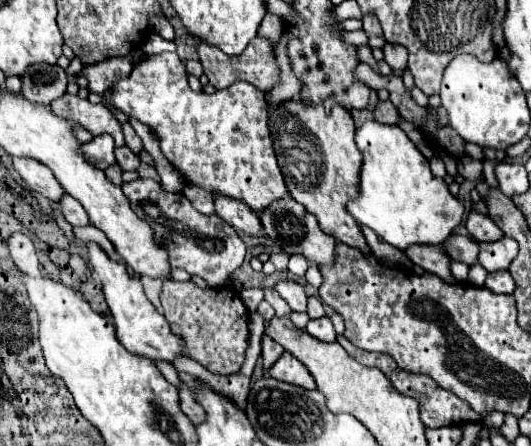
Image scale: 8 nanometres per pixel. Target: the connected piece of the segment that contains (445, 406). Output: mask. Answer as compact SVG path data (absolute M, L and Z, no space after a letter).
M338 335L336 341L338 341L356 361L360 361L360 363L364 363L364 365L372 365L372 367L382 369L384 375L390 377L390 381L394 383L394 387L396 387L400 393L418 399L418 403L420 403L420 413L422 413L422 421L424 421L426 427L430 427L430 429L438 429L438 427L446 427L446 425L460 425L462 421L464 421L464 423L468 423L468 421L484 421L484 419L490 415L490 411L486 411L486 413L476 413L466 401L458 399L452 391L442 389L430 375L418 375L418 373L410 373L410 371L398 369L398 367L396 367L396 361L394 361L390 355L386 355L386 353L368 353L368 351L362 351L362 349L358 349L356 345L352 345L344 335Z

